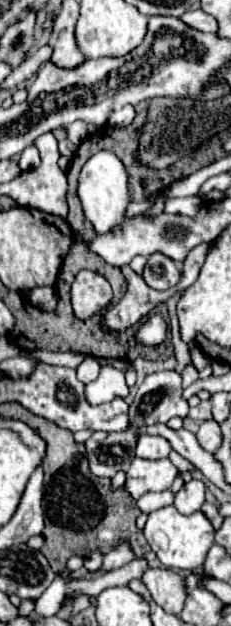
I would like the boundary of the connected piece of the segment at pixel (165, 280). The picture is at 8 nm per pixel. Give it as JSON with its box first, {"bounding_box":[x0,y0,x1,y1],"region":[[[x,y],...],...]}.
{"bounding_box":[142,254,182,290],"region":[[[164,254],[148,256],[148,262],[146,262],[144,274],[142,274],[146,284],[154,290],[168,290],[168,288],[176,286],[180,282],[180,276],[182,276],[180,266]]]}

